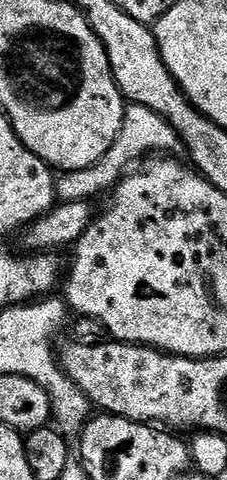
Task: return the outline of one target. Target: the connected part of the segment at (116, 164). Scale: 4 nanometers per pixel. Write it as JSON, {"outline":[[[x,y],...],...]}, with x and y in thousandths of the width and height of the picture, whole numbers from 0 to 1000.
{"outline":[[[573,215],[551,227],[542,263],[524,279],[502,288],[498,302],[454,321],[445,333],[392,350],[326,358],[269,358],[247,369],[251,417],[269,421],[405,419],[410,408],[436,406],[441,400],[476,402],[502,392],[515,377],[555,365],[559,352],[599,344],[626,329],[661,321],[780,321],[780,315],[793,319],[802,308],[789,279],[714,242],[683,238],[683,229],[648,229],[648,221]]]}

